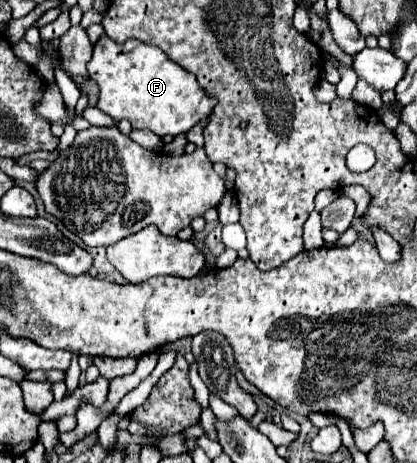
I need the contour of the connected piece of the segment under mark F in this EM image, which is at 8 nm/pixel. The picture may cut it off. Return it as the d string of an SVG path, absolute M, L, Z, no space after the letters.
M106 34L94 44L94 54L88 64L88 74L100 86L98 108L116 122L126 118L132 128L148 128L158 136L178 136L188 132L196 122L210 116L216 98L200 88L194 74L174 64L160 48L140 40L116 44Z

